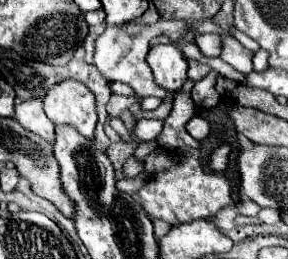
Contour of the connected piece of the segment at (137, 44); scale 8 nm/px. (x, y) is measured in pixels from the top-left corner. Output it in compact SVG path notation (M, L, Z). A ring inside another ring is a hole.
M159 19L157 23L153 25L137 25L137 23L129 23L129 25L123 25L121 29L113 29L113 25L107 25L105 31L97 37L95 41L95 67L101 71L101 75L113 83L113 81L121 81L121 83L127 83L131 85L141 97L149 97L149 95L155 95L159 97L161 101L165 101L167 97L167 91L161 89L159 85L155 85L153 81L153 73L145 61L147 57L147 51L149 51L149 41L157 35L165 35L169 37L173 43L175 41L187 41L187 43L193 43L195 37L197 37L197 31L195 31L195 25L199 21L167 21L167 19Z

